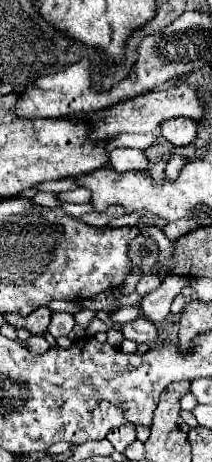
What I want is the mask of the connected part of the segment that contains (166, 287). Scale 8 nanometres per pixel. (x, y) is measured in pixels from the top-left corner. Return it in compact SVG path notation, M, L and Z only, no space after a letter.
M167 275L163 279L163 283L141 301L141 311L143 311L145 319L149 319L153 323L165 321L165 317L169 315L169 307L173 303L173 299L179 293L183 293L187 285L189 285L189 277Z

